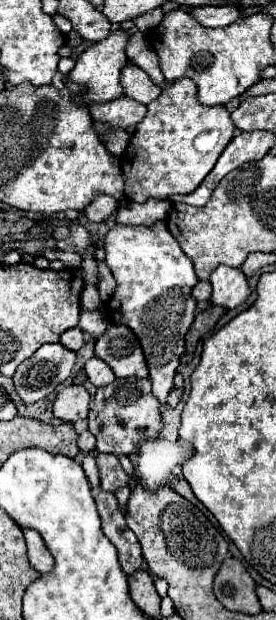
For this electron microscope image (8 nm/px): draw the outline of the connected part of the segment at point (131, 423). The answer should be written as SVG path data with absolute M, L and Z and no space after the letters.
M117 378L115 382L99 388L87 416L89 432L97 438L97 450L109 452L115 456L129 456L129 454L135 454L143 442L155 440L163 428L159 406L161 404L153 396L149 380Z

